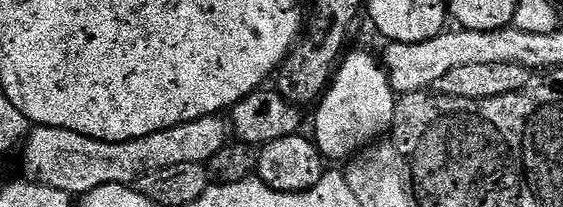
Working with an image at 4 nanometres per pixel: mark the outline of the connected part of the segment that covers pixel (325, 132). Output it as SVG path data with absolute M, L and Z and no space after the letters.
M352 52L339 61L338 67L315 109L320 121L316 124L314 143L325 161L347 161L361 148L379 141L392 127L396 113L397 93L393 92L387 71L381 61L368 52Z

